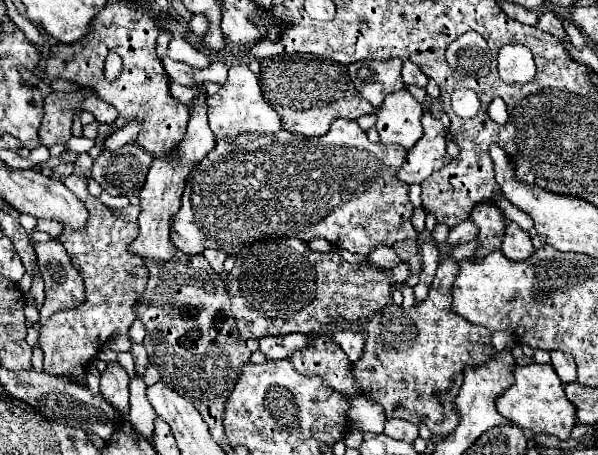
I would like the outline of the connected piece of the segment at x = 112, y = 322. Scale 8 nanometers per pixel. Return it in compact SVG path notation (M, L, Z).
M70 174L62 178L62 184L72 190L74 196L78 196L90 212L88 226L84 230L76 230L76 234L72 234L72 230L64 226L64 232L60 236L60 242L70 254L72 264L84 278L86 300L80 306L56 312L42 322L40 348L44 352L46 374L76 378L76 382L84 386L86 366L92 362L92 358L96 358L102 348L102 342L118 334L128 334L132 322L136 320L136 296L144 292L144 286L148 282L148 270L142 258L136 258L126 250L126 246L136 238L136 224L118 220L98 198L88 194L86 176Z

